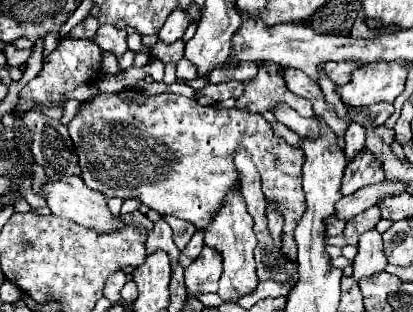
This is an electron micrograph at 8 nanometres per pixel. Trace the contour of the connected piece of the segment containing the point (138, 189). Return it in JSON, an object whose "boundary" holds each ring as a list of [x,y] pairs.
{"boundary":[[[123,90],[115,94],[101,94],[89,102],[81,104],[81,110],[69,122],[69,136],[77,148],[81,178],[83,182],[105,194],[107,198],[119,196],[123,200],[137,198],[147,204],[151,210],[157,210],[161,216],[175,216],[191,222],[197,230],[207,228],[213,222],[215,214],[225,204],[225,196],[231,190],[241,190],[241,174],[235,166],[237,148],[245,148],[261,174],[263,194],[267,204],[273,204],[283,216],[283,252],[289,260],[295,262],[297,248],[293,240],[295,224],[306,210],[306,201],[301,188],[301,168],[303,152],[289,146],[279,134],[271,130],[271,124],[261,114],[249,114],[237,108],[219,110],[211,106],[201,106],[197,100],[177,96],[177,94],[157,94],[143,96],[135,90]]]}

